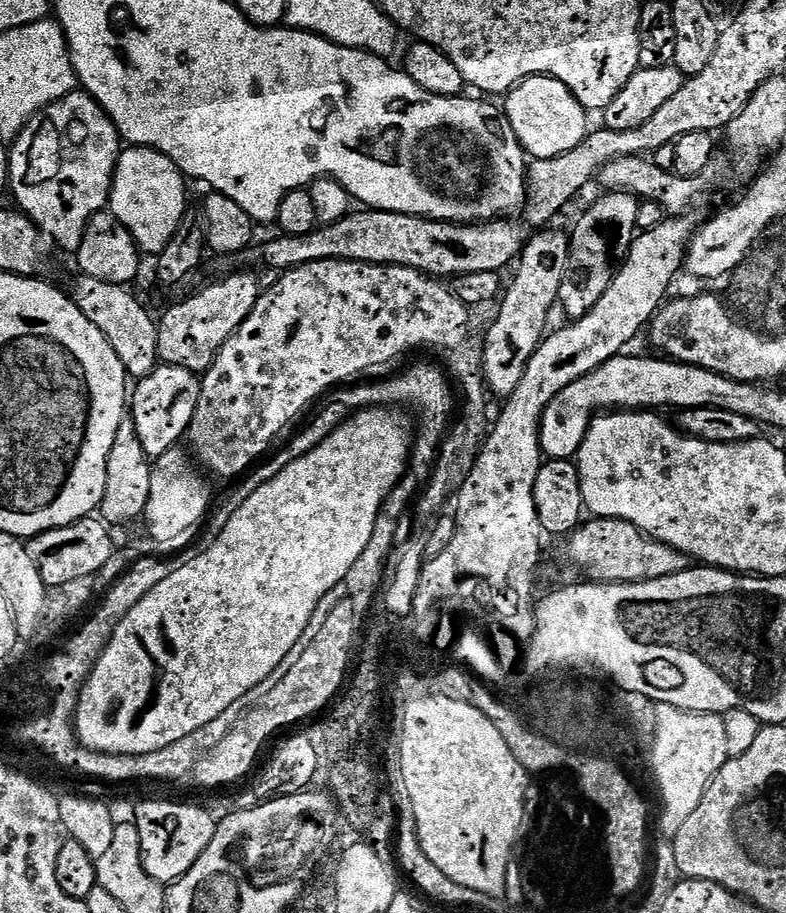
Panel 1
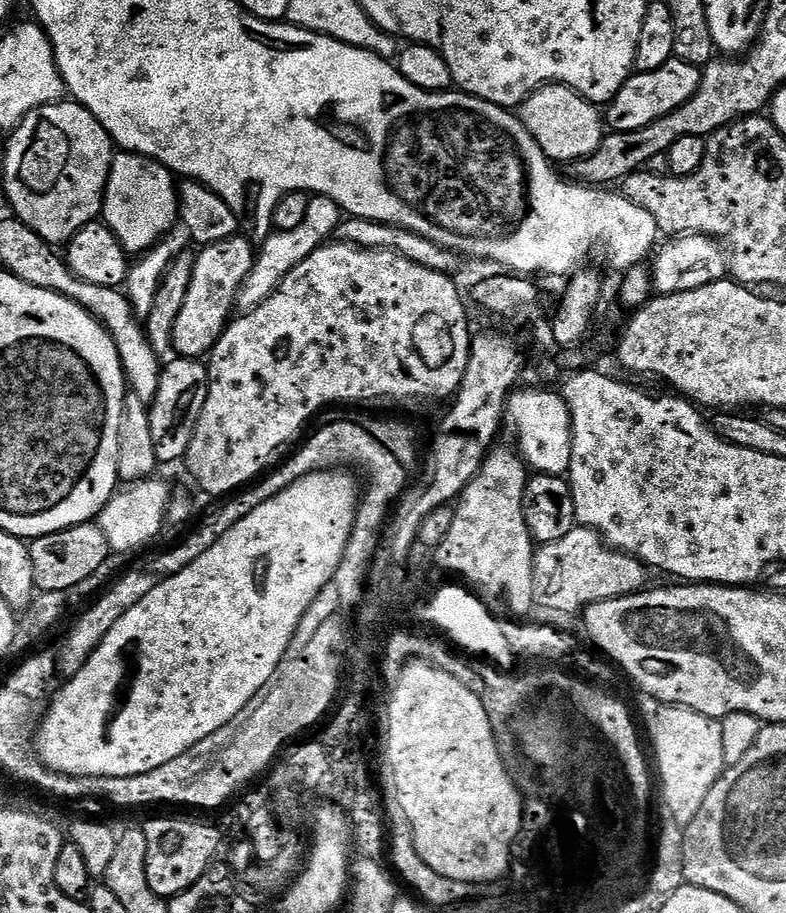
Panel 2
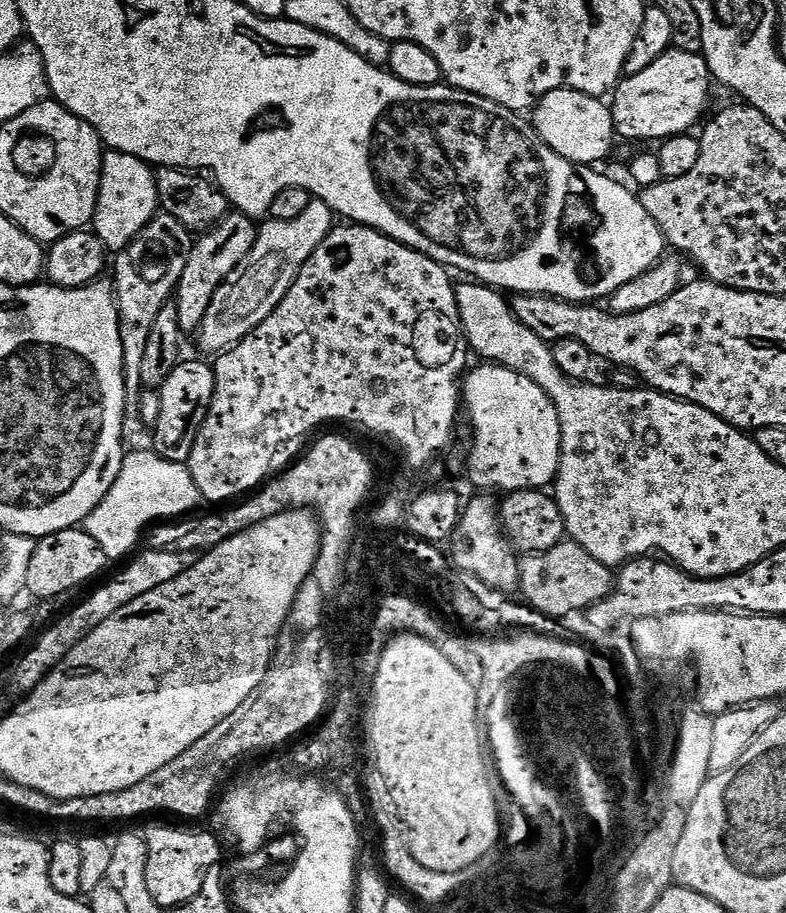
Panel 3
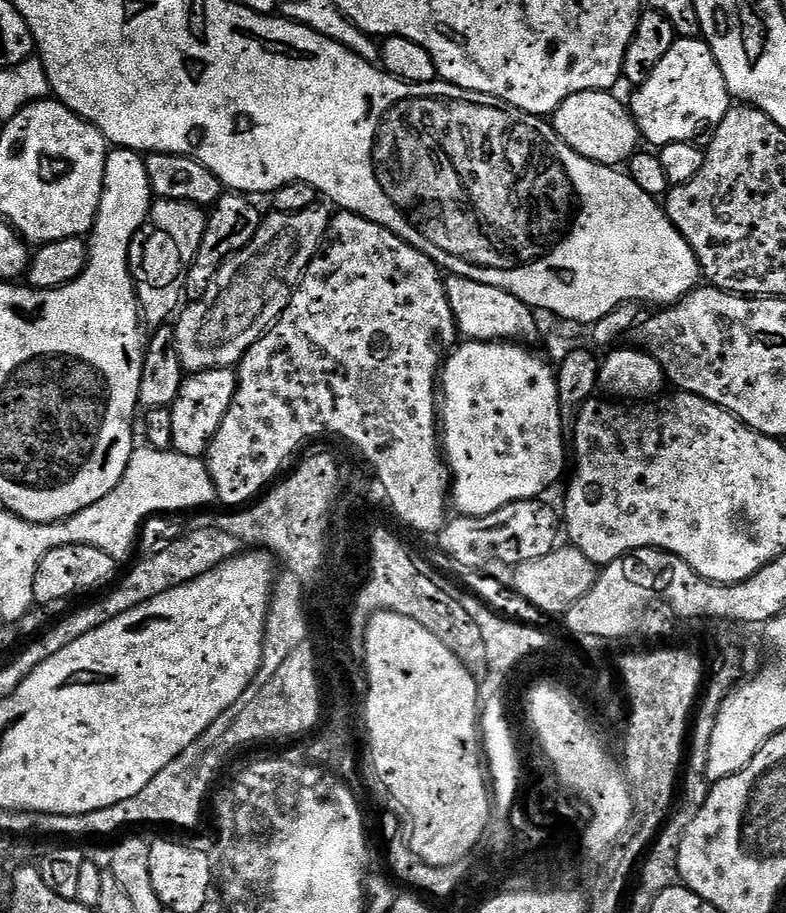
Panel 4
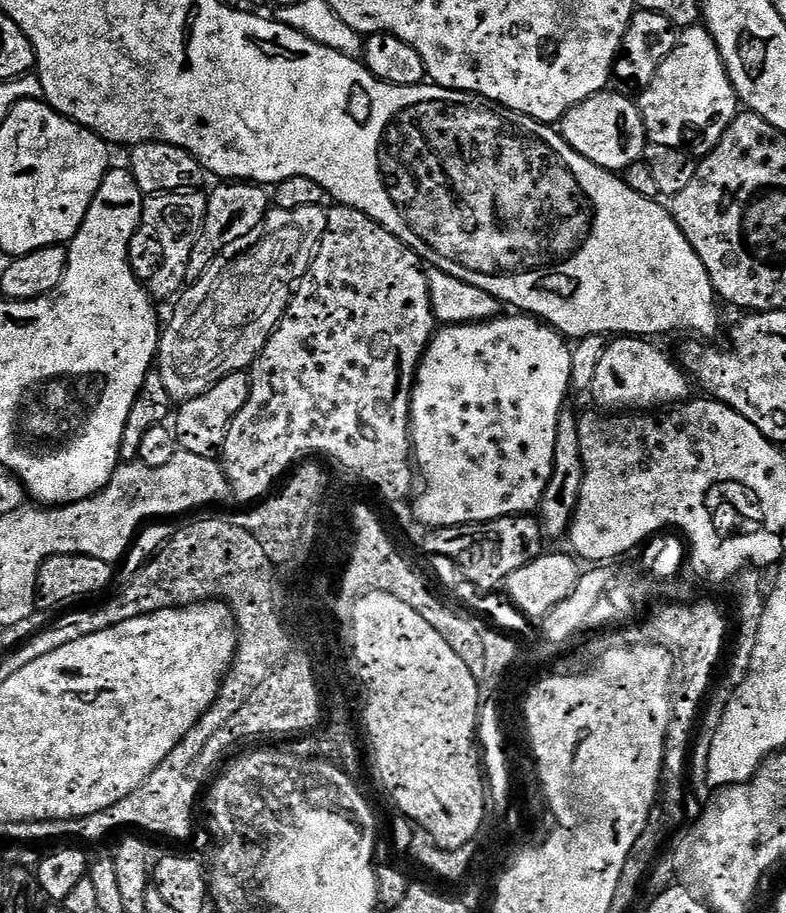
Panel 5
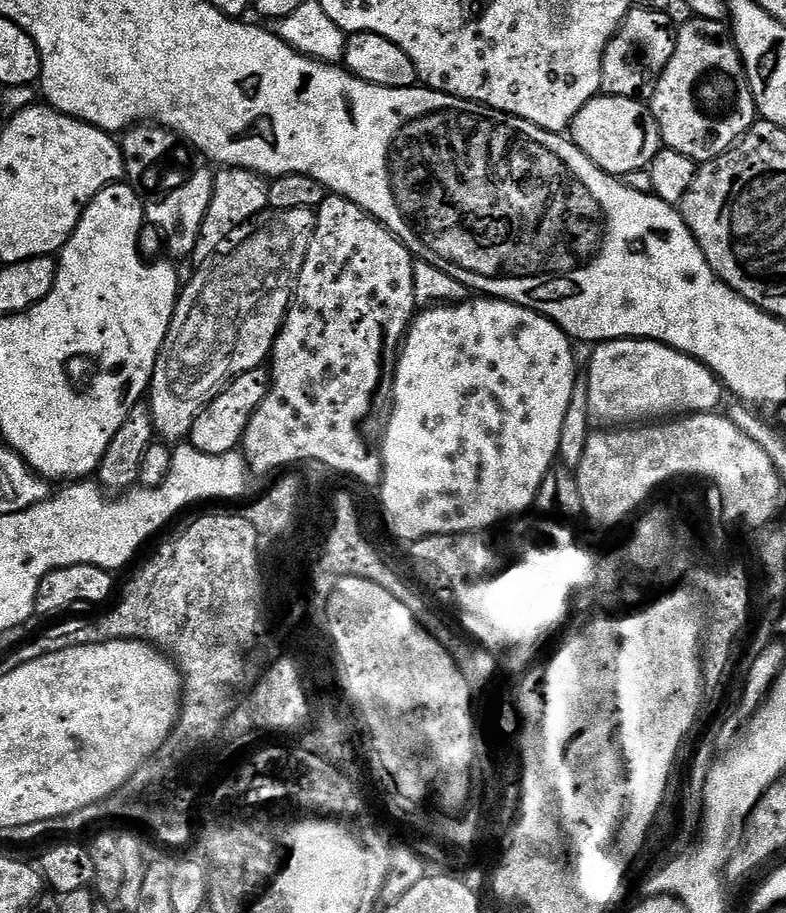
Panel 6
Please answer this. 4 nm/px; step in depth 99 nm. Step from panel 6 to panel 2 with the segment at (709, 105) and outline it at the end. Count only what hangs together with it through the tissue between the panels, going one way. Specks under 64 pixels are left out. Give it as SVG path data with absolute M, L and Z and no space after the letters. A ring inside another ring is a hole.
M678 59L667 60L653 72L636 72L628 77L622 90L606 108L606 124L613 132L629 132L642 126L650 126L658 118L678 110L700 85L701 69L695 64L687 64Z

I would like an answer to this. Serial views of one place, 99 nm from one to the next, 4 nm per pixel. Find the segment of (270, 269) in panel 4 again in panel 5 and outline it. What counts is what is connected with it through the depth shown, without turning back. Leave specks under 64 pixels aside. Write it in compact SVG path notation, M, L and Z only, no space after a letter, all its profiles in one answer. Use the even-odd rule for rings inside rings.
M318 204L302 206L298 210L273 207L254 231L238 238L230 251L225 250L214 258L198 283L185 287L179 293L176 309L160 333L158 353L158 371L173 402L198 398L198 394L224 376L251 369L257 354L266 346L268 336L276 329L276 323L288 309L294 285L306 274L327 221L327 211Z

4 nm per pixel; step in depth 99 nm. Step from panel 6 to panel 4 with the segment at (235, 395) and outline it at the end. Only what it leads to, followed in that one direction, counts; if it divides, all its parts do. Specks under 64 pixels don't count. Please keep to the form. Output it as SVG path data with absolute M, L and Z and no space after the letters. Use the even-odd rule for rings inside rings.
M215 368L185 375L178 398L174 398L170 409L173 426L171 451L203 457L214 434L218 434L218 426L222 426L222 418L226 418L226 410L230 410L235 393L236 374L232 368Z

